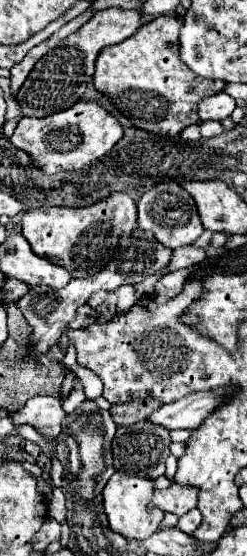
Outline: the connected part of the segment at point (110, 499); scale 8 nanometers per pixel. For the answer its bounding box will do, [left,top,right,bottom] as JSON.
[102,472,164,540]

